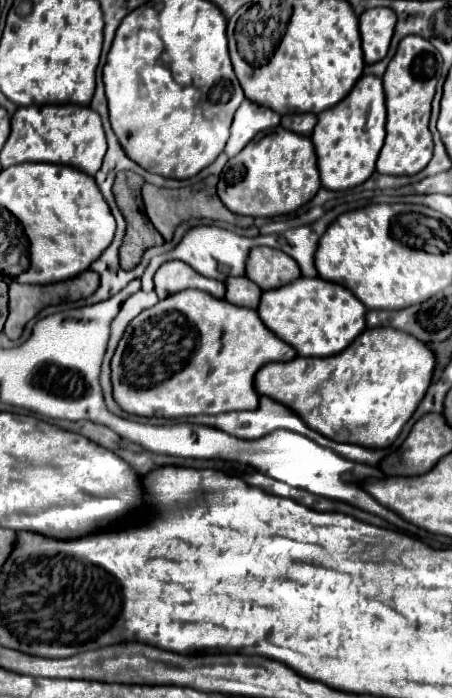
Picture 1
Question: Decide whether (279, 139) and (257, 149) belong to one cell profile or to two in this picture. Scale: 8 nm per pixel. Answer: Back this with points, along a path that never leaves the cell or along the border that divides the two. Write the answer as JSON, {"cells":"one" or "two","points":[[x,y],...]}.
{"cells":"one","points":[[272,139]]}

